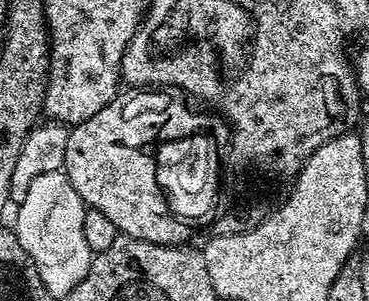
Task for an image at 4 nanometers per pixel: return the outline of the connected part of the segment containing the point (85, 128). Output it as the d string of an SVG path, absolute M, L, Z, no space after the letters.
M130 88L125 92L119 92L116 97L109 102L104 108L100 108L100 112L96 112L96 116L88 116L88 120L77 123L70 130L68 136L68 148L66 149L66 165L64 173L66 179L72 184L72 188L76 188L76 192L80 195L87 207L98 212L104 212L104 216L108 216L108 220L112 220L112 224L116 224L119 235L135 238L136 240L148 240L152 244L160 244L161 246L172 246L183 241L182 227L183 223L171 213L170 206L162 193L160 184L157 183L156 168L154 167L155 155L149 150L145 150L145 146L153 147L155 144L174 141L180 137L188 137L190 134L199 133L203 129L202 126L206 122L206 118L198 110L193 110L189 106L187 95L178 88Z

